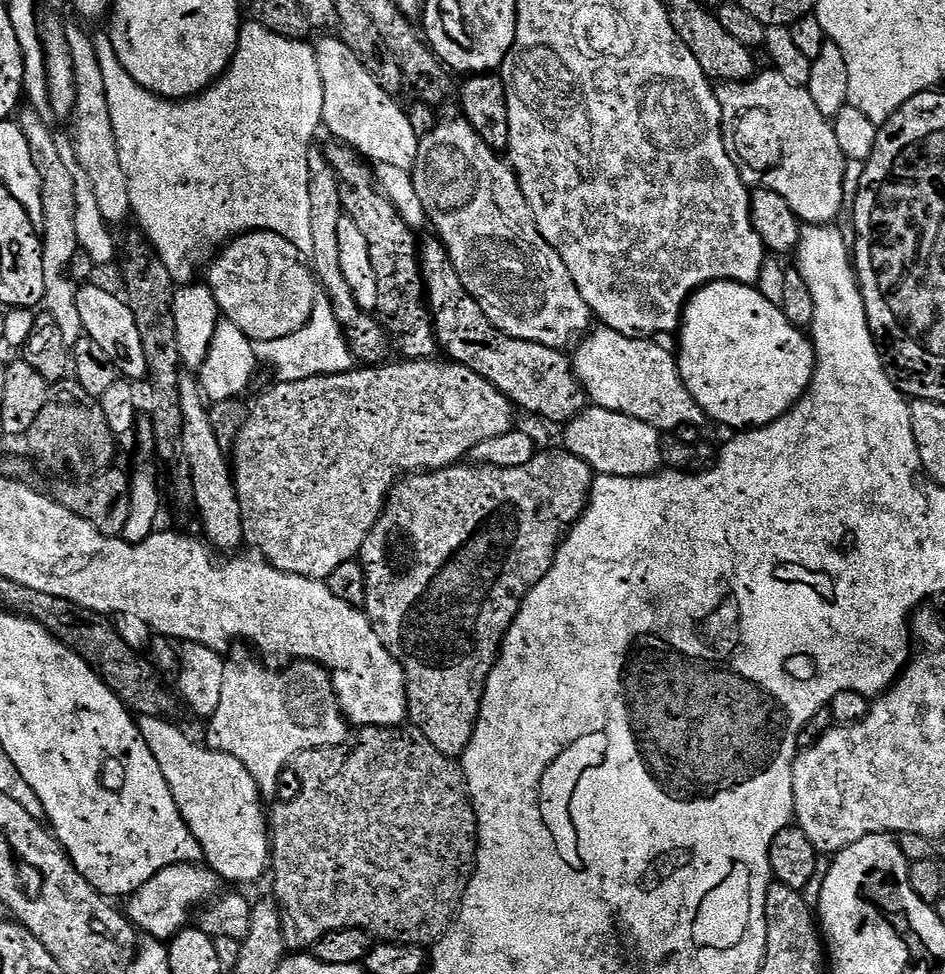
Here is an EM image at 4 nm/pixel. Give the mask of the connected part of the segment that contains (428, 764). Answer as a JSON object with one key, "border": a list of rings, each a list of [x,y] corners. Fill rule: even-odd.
{"border":[[[404,726],[360,728],[357,733],[356,741],[352,745],[349,743],[343,750],[311,748],[308,752],[299,752],[294,768],[296,767],[296,780],[300,783],[300,793],[289,804],[276,804],[273,808],[271,805],[270,808],[270,877],[273,880],[272,888],[276,891],[274,899],[280,905],[284,947],[292,954],[311,949],[312,944],[318,942],[322,934],[330,934],[330,930],[347,928],[361,928],[377,941],[390,944],[435,945],[453,927],[468,884],[476,873],[476,815],[472,799],[468,796],[463,767],[453,757],[442,754],[442,750],[438,750],[438,746],[430,742],[430,738]]]}

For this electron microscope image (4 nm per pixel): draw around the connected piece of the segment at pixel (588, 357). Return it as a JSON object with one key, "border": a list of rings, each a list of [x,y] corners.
{"border":[[[596,326],[575,345],[574,351],[576,376],[595,407],[638,418],[662,434],[672,434],[682,422],[705,423],[704,411],[684,385],[677,357],[655,339],[627,336],[613,328]]]}

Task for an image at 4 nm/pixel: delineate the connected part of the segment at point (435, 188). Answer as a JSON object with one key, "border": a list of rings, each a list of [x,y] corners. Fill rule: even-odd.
{"border":[[[441,119],[430,134],[420,138],[416,165],[410,171],[427,223],[436,227],[435,235],[446,246],[450,262],[454,262],[454,270],[462,278],[462,286],[482,306],[482,314],[490,318],[495,328],[510,338],[564,350],[567,344],[575,345],[593,327],[590,306],[578,294],[578,286],[574,286],[574,278],[570,278],[570,270],[566,270],[566,262],[562,262],[558,250],[542,238],[512,165],[486,146],[467,120]]]}

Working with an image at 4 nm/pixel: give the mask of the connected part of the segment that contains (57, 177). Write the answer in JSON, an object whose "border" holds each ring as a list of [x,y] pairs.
{"border":[[[24,106],[19,109],[18,123],[22,134],[26,134],[26,143],[30,145],[30,154],[34,157],[34,166],[38,169],[38,178],[42,178],[42,190],[38,194],[40,200],[40,220],[38,216],[38,231],[42,237],[44,249],[42,250],[42,278],[44,279],[44,303],[43,311],[58,322],[58,330],[62,334],[63,341],[71,350],[77,342],[84,336],[84,327],[82,326],[82,317],[78,314],[78,291],[77,285],[72,285],[72,280],[68,277],[68,267],[72,264],[72,259],[78,256],[80,252],[80,243],[78,242],[78,230],[74,230],[74,178],[70,178],[70,170],[62,163],[62,154],[58,154],[56,145],[56,136],[54,132],[44,125],[45,117],[37,112],[31,106]]]}

